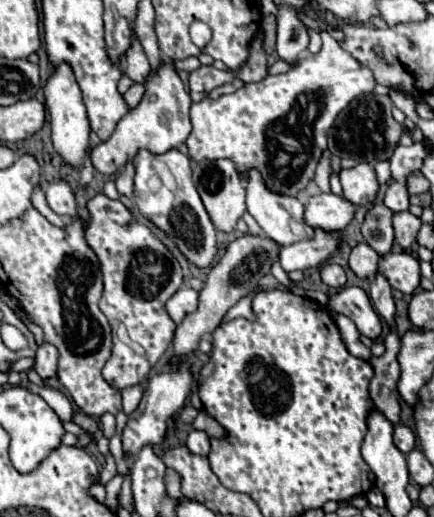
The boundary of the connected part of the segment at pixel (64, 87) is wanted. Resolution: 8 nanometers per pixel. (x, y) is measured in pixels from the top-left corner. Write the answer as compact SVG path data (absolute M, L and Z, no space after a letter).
M62 63L50 75L50 79L44 87L44 97L46 97L46 109L50 113L52 145L68 165L80 169L84 165L84 161L88 157L88 149L90 149L90 121L86 115L86 105L82 101L82 91L72 75L72 69L66 63Z

